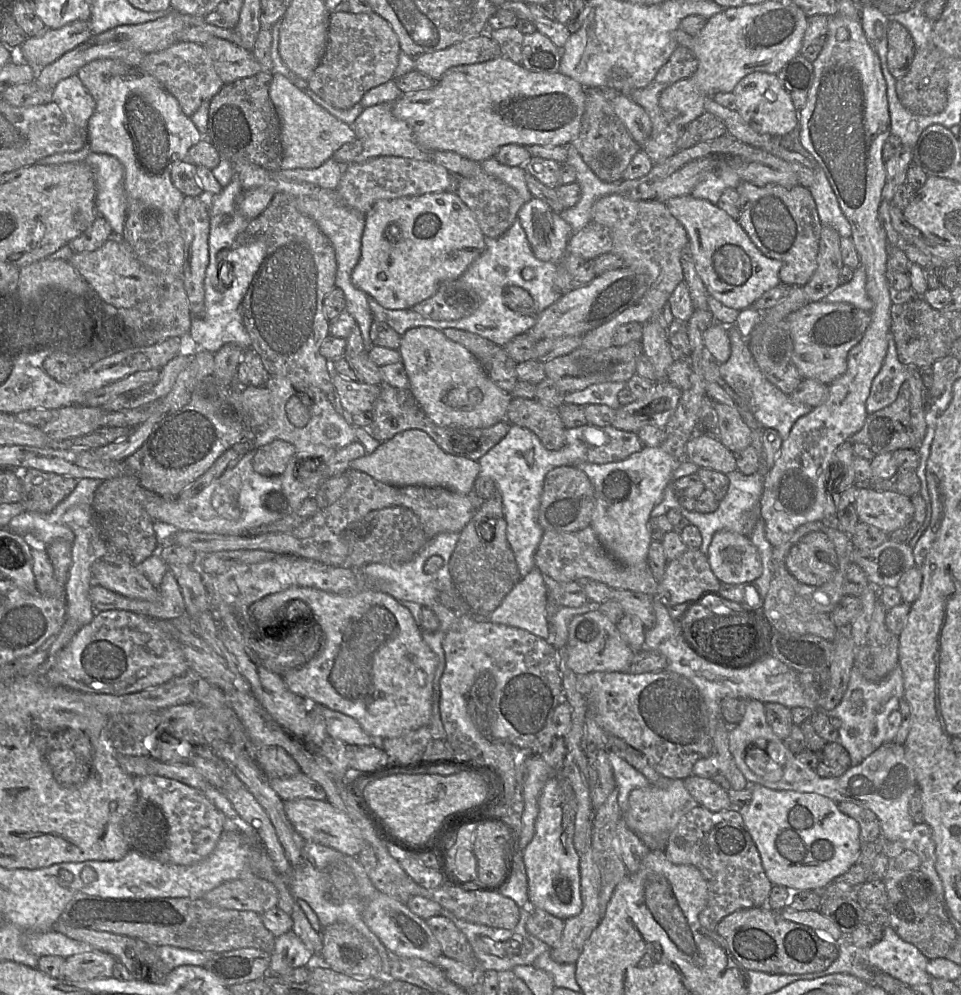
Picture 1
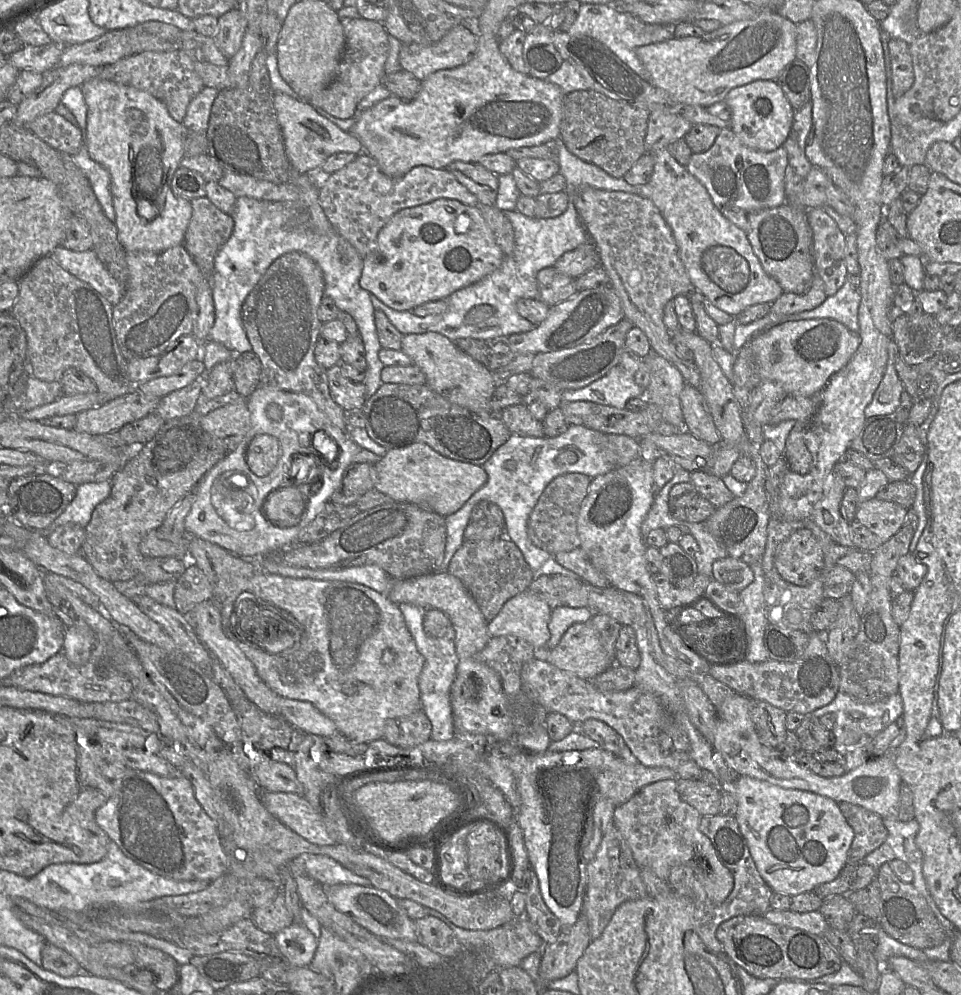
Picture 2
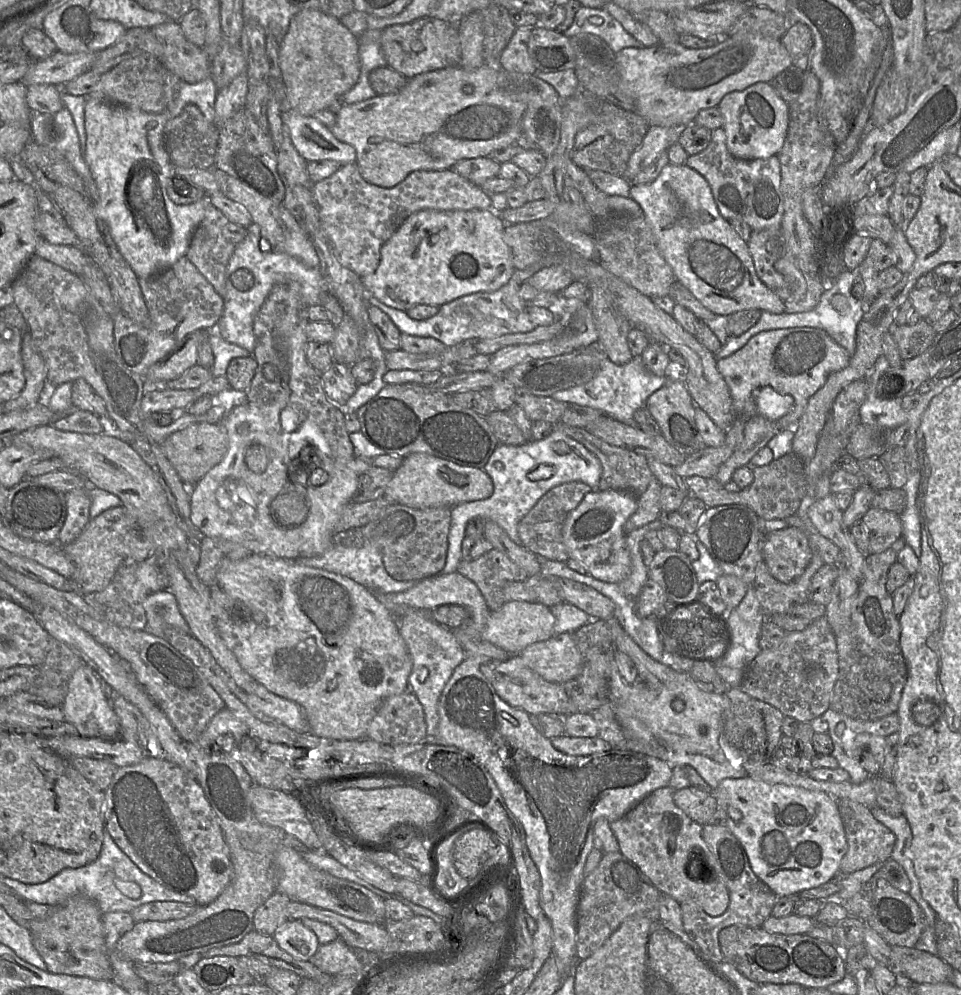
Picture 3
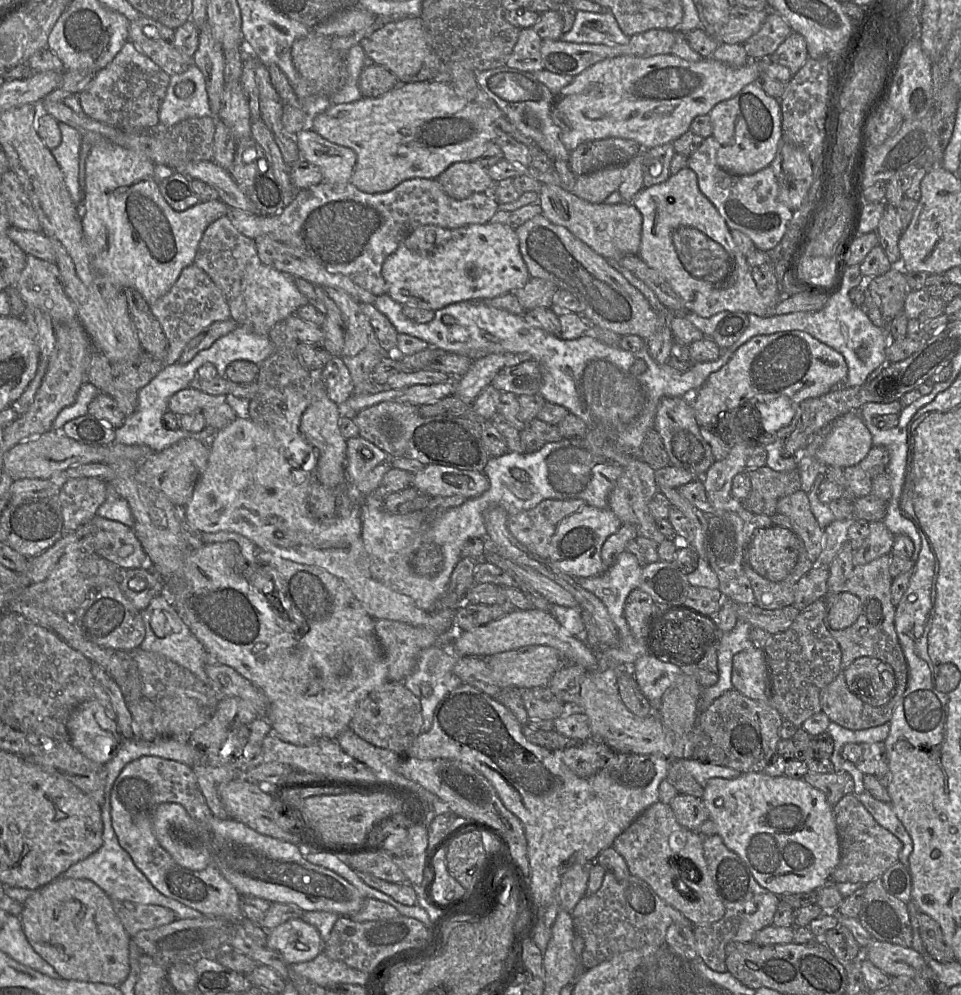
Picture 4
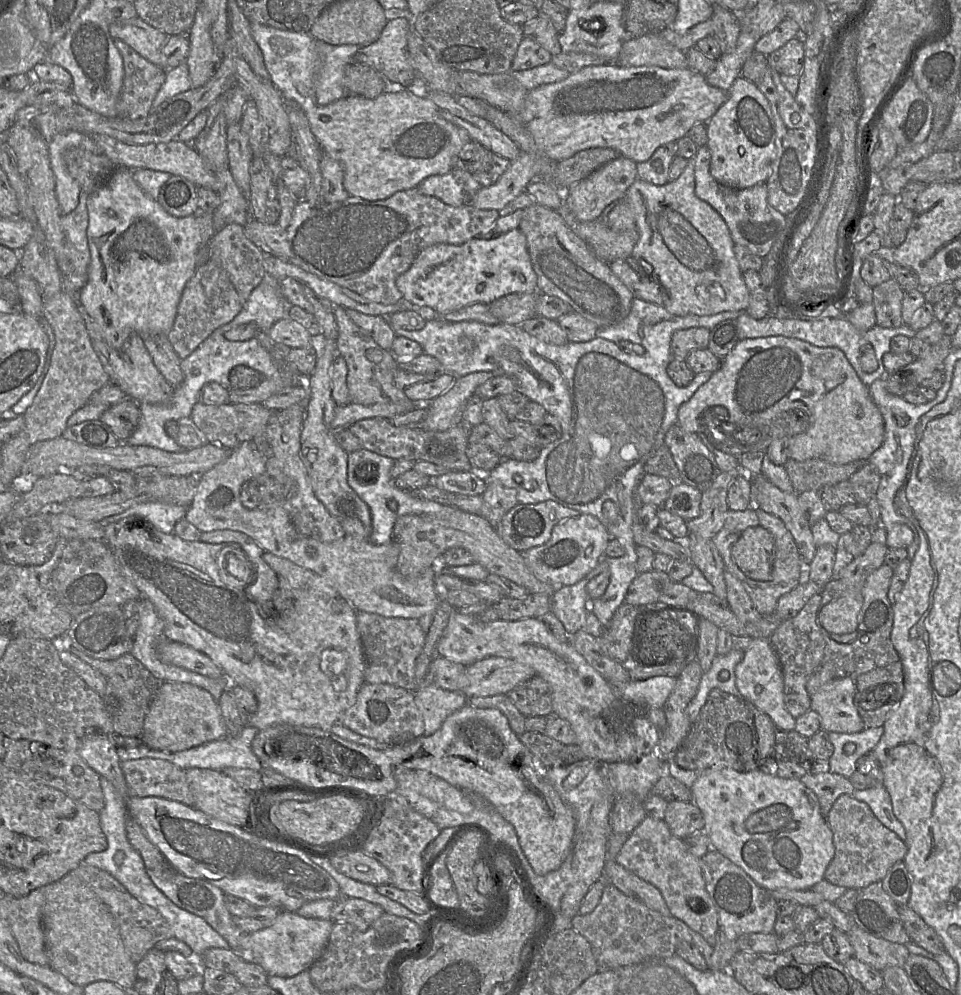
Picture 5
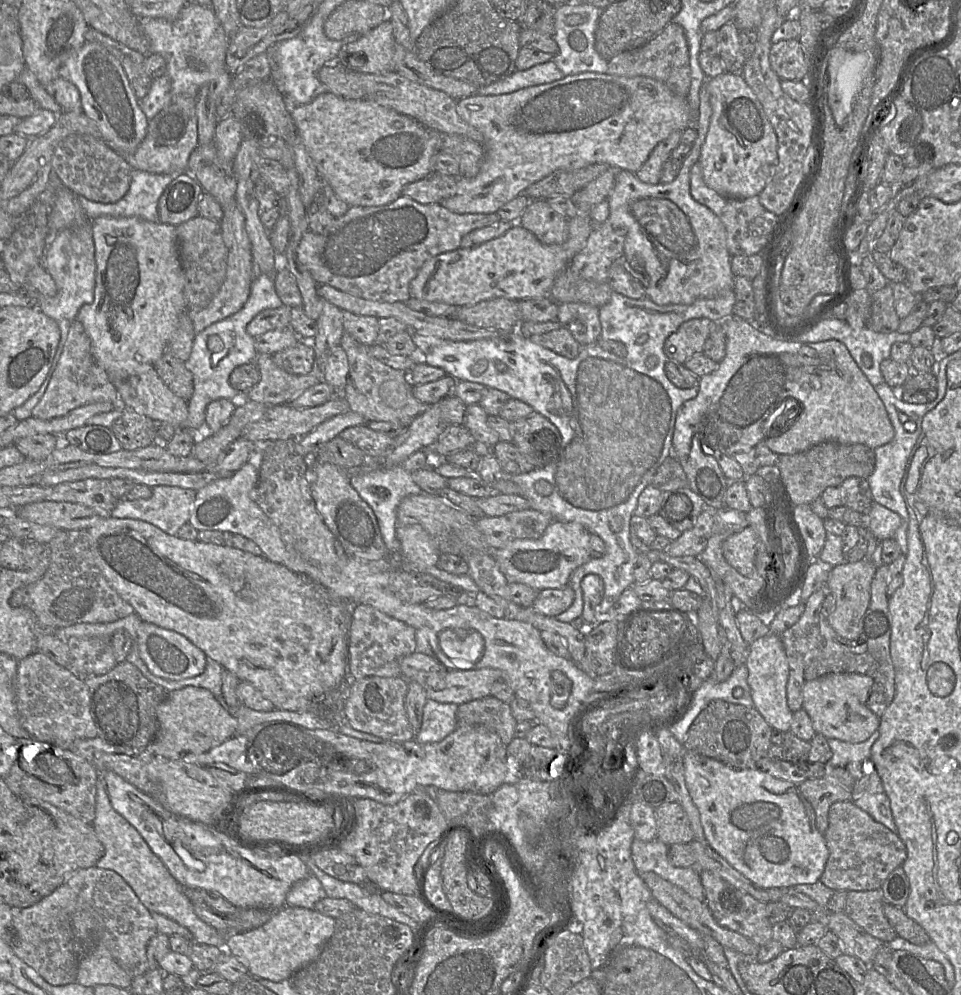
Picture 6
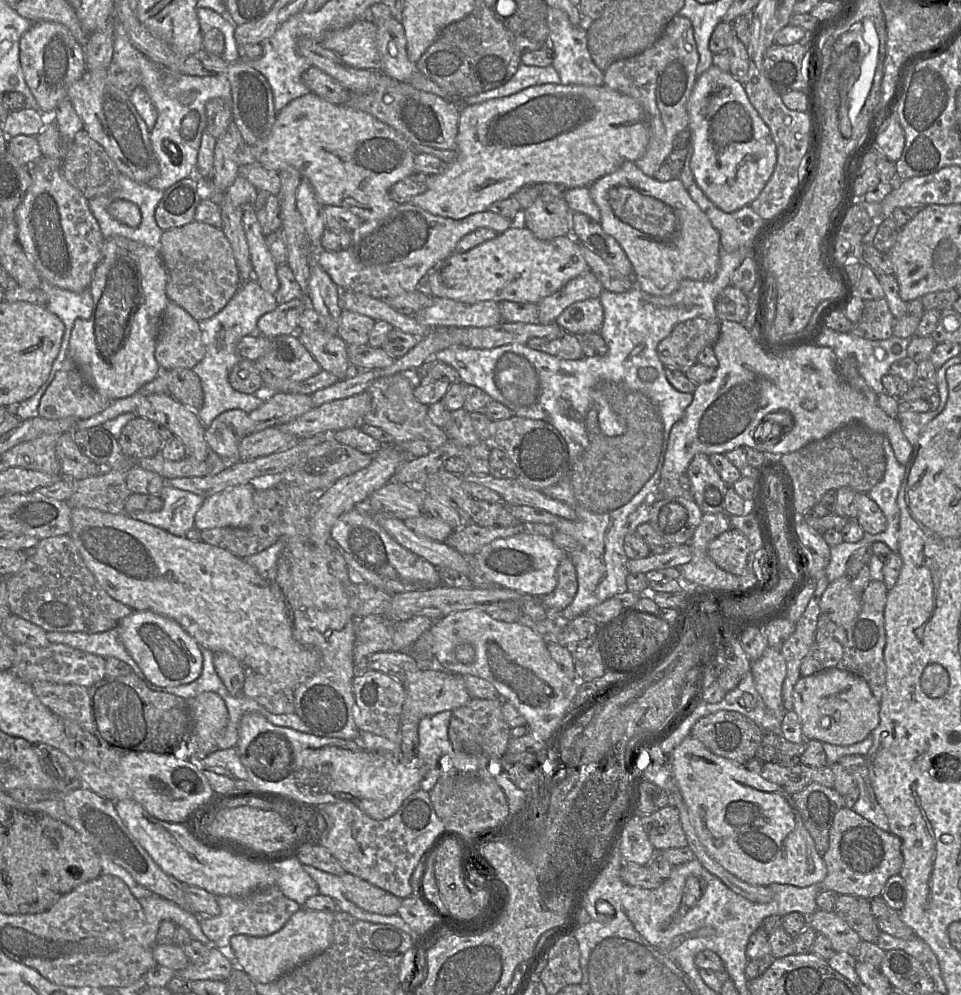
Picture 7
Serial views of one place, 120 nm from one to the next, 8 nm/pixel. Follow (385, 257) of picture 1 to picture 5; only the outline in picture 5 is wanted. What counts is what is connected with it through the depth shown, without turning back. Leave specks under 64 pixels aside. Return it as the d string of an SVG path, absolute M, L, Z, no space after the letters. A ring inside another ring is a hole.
M520 229L494 237L475 237L461 245L435 244L422 250L410 269L399 275L396 286L403 298L417 306L433 309L438 316L474 303L490 304L512 293L533 293L538 290L538 278L533 269L527 240Z

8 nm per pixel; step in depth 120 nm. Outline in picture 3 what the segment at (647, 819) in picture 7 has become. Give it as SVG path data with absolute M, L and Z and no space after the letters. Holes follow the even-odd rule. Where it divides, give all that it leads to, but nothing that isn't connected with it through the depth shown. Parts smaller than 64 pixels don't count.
M694 787L674 791L673 800L688 817L702 826L707 824L717 809L717 802L712 793Z

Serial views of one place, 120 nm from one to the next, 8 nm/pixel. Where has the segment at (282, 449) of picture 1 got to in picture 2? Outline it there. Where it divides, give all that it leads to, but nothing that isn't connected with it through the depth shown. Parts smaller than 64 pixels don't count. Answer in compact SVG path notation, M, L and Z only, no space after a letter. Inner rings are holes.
M258 435L249 444L246 463L250 471L258 476L267 476L277 465L281 454L277 438L271 435Z

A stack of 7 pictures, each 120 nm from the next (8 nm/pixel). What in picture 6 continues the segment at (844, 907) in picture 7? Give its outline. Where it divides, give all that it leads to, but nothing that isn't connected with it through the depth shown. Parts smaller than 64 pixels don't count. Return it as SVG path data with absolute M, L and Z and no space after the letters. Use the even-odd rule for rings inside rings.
M881 888L870 891L849 891L844 912L868 934L888 943L898 935L884 914L884 904Z

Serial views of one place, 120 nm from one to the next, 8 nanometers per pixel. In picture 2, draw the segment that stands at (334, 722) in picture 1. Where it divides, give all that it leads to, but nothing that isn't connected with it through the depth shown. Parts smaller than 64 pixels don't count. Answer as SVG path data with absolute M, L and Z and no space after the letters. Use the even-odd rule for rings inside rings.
M280 697L279 715L290 725L305 733L330 737L338 733L335 723L310 702Z

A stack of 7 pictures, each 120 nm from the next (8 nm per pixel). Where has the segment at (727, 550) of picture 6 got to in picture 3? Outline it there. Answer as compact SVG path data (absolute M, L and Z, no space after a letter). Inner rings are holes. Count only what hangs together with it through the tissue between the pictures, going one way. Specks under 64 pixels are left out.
M792 526L771 532L763 540L762 555L770 574L782 583L790 583L811 560L807 534Z

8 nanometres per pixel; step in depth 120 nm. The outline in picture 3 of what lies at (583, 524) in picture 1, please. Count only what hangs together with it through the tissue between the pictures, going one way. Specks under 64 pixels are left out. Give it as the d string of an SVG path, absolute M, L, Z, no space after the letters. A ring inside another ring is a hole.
M578 481L564 483L549 490L518 523L518 534L522 545L539 558L559 562L570 559L563 542L564 522L569 513L576 509L586 494L591 491L592 488L589 485Z

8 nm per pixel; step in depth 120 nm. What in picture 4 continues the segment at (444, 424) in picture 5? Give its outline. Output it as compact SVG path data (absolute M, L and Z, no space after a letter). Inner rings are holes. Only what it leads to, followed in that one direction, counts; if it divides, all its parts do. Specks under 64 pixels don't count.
M505 352L474 360L468 371L463 376L457 377L459 379L454 395L467 403L473 403L500 370L531 359L531 355L527 353Z

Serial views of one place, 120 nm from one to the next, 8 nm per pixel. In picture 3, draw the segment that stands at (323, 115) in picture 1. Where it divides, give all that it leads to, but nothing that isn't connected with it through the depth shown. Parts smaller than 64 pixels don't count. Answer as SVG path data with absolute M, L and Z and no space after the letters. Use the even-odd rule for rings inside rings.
M285 109L283 121L293 145L306 161L334 160L341 165L356 161L355 148L336 139L330 129L314 116L303 116Z

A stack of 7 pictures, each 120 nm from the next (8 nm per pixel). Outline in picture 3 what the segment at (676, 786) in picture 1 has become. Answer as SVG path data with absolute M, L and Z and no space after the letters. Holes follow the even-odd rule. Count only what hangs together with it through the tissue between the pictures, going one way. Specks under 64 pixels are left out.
M669 786L658 788L623 817L610 823L620 847L619 851L636 864L662 894L674 898L679 904L684 901L694 901L708 915L720 916L728 908L729 891L723 880L716 874L716 860L702 837L702 825L688 817L675 804L673 794L674 790Z

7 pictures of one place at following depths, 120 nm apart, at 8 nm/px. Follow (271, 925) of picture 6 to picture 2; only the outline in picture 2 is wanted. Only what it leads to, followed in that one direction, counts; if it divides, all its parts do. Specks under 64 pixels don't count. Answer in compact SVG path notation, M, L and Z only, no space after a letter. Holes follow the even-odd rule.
M292 923L274 935L275 942L290 967L310 965L318 945L315 936L302 924Z

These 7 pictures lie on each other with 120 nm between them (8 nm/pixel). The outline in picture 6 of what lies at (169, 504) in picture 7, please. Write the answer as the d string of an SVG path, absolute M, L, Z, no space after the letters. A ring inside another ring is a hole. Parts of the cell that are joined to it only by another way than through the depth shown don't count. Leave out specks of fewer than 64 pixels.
M155 486L148 499L119 499L109 516L142 520L175 536L184 524L189 523L195 497L196 491L191 489Z

